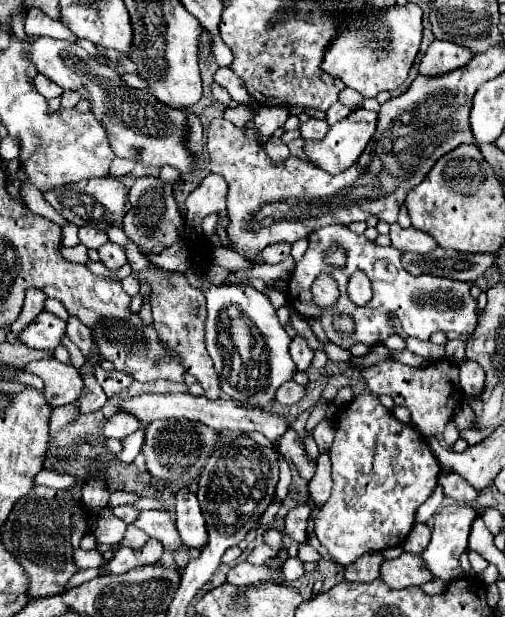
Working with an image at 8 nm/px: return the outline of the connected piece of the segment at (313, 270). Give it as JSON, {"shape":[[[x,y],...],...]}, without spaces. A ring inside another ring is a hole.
{"shape":[[[329,225],[321,227],[319,231],[313,231],[309,235],[309,249],[305,255],[295,261],[295,269],[289,279],[289,299],[293,309],[307,317],[307,319],[319,319],[321,327],[327,335],[327,339],[343,349],[351,349],[357,343],[365,343],[369,347],[375,347],[377,343],[383,343],[389,335],[393,335],[393,323],[391,315],[395,315],[401,321],[403,331],[409,337],[417,337],[421,341],[427,341],[431,333],[435,331],[457,331],[457,333],[473,333],[475,325],[479,321],[477,305],[475,299],[469,295],[469,285],[463,281],[453,281],[453,279],[441,279],[433,275],[419,275],[413,277],[401,267],[399,251],[395,247],[381,247],[375,241],[369,241],[365,235],[353,233],[345,225]],[[331,245],[343,245],[347,249],[347,265],[345,269],[335,269],[325,263],[325,249]],[[353,271],[363,271],[373,285],[373,299],[357,307],[349,295],[347,295],[347,281],[353,275]],[[327,273],[337,281],[339,287],[339,299],[331,309],[321,309],[313,303],[313,293],[311,285],[317,279],[317,275]],[[333,313],[349,313],[355,319],[355,333],[351,335],[337,335],[333,329]]]}

